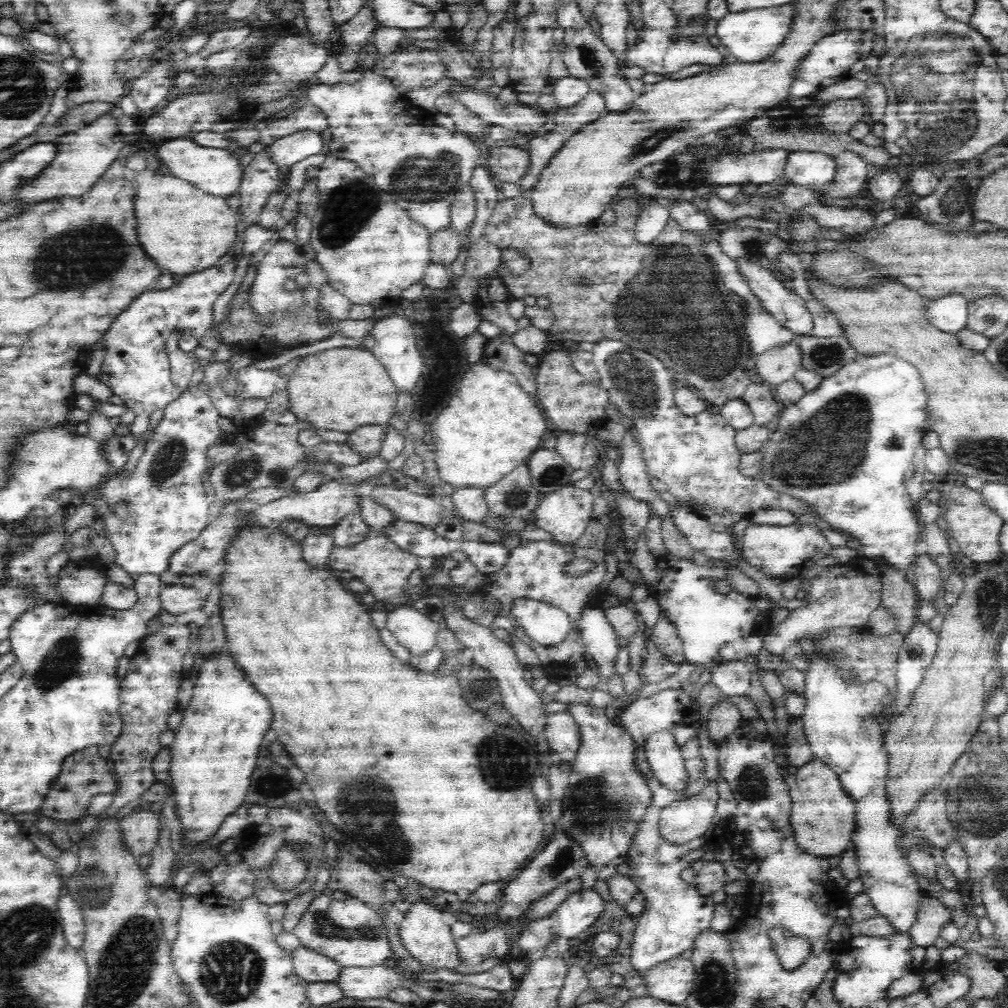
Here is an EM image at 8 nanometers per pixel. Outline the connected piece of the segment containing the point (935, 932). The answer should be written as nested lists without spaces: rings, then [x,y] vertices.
[[[925,895],[918,900],[916,918],[908,928],[908,934],[917,946],[930,947],[935,944],[942,928],[949,924],[949,921],[950,913],[944,904],[934,897]]]

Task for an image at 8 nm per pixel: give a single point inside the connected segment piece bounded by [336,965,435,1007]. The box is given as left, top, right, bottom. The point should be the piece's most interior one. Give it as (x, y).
(361, 983)

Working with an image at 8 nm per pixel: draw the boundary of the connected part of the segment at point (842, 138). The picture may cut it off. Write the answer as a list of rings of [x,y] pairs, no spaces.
[[[811,98],[810,104],[804,108],[792,110],[784,118],[773,118],[766,113],[758,116],[745,123],[743,128],[754,139],[755,147],[759,151],[765,150],[784,150],[786,152],[823,152],[835,157],[841,152],[855,152],[866,161],[873,170],[885,169],[888,159],[891,157],[890,152],[883,146],[866,146],[862,141],[855,140],[848,133],[830,133],[823,129],[819,122],[819,114],[828,102],[822,102]]]

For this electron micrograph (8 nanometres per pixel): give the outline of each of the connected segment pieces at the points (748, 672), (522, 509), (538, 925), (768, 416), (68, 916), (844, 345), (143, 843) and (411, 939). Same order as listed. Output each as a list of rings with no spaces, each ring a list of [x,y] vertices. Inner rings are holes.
[[[728,660],[720,667],[712,669],[711,680],[725,696],[749,697],[753,670],[754,666],[751,661]]]
[[[520,464],[504,479],[486,489],[484,498],[492,517],[514,516],[530,520],[542,496],[531,486],[529,465]]]
[[[594,889],[571,894],[550,916],[535,921],[520,933],[520,946],[532,950],[546,950],[554,938],[574,938],[600,916],[604,900]]]
[[[753,379],[744,391],[743,402],[750,408],[754,418],[754,425],[765,427],[780,415],[781,405],[774,399],[774,391]]]
[[[70,895],[62,896],[58,902],[62,931],[70,948],[81,949],[85,938],[85,922],[82,909]]]
[[[800,336],[796,340],[802,354],[802,368],[820,374],[824,379],[834,376],[840,368],[856,361],[858,355],[846,338],[815,338]]]
[[[158,812],[130,813],[119,823],[123,840],[133,858],[138,862],[142,856],[151,854],[157,844],[161,814]]]
[[[413,904],[404,915],[404,920],[399,927],[399,934],[404,948],[422,965],[428,964],[435,969],[453,970],[463,964],[458,953],[458,945],[451,935],[451,925],[446,923],[447,916],[440,908],[431,904]]]

